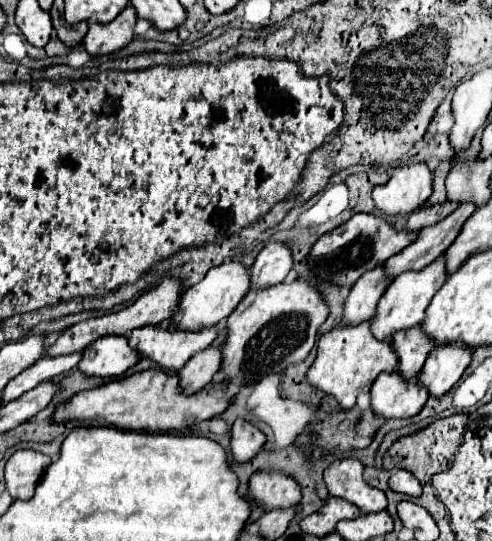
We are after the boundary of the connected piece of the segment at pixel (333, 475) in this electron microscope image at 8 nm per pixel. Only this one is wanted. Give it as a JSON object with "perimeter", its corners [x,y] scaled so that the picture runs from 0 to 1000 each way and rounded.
{"perimeter":[[[730,848],[677,852],[657,874],[669,915],[726,933],[734,948],[778,945],[787,937],[787,919],[738,885],[738,863]]]}

